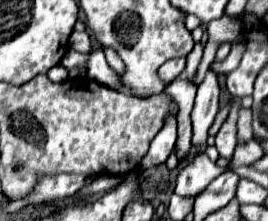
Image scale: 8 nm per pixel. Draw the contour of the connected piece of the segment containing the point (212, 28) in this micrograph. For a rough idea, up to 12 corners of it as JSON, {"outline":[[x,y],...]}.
{"outline":[[231,16],[207,24],[205,56],[193,78],[203,81],[219,44],[239,36],[239,22]]}

